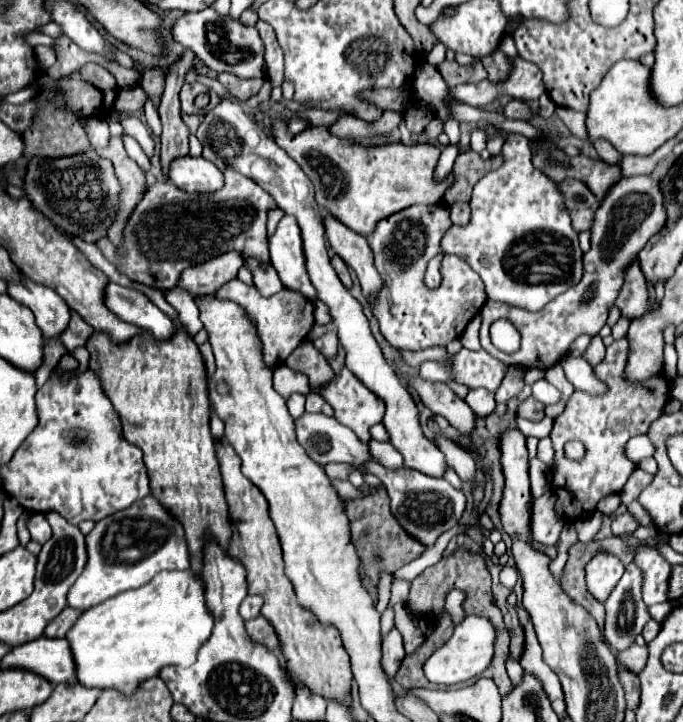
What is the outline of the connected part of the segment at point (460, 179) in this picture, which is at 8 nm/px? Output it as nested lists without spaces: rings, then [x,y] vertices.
[[[467,152],[461,154],[455,160],[453,166],[453,176],[455,176],[455,184],[451,186],[451,190],[447,190],[445,194],[445,202],[451,206],[455,202],[469,202],[471,200],[471,190],[473,186],[491,170],[491,166],[501,166],[499,158],[491,158],[491,160],[483,160],[479,154],[475,152]]]

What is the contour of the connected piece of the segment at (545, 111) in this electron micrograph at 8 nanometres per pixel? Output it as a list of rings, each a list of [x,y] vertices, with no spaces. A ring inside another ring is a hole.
[[[547,92],[542,94],[539,98],[539,109],[537,111],[537,114],[544,118],[549,118],[553,115],[555,109],[556,104],[549,99],[549,94],[547,94]]]

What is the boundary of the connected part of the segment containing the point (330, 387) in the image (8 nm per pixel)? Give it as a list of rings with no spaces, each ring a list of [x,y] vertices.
[[[343,366],[341,372],[335,374],[335,378],[333,378],[331,382],[327,382],[325,386],[321,386],[321,388],[317,388],[317,390],[311,388],[311,392],[323,396],[323,398],[333,406],[335,418],[337,418],[343,426],[349,426],[363,444],[369,444],[369,440],[371,440],[369,428],[371,428],[373,424],[379,424],[379,422],[383,420],[383,416],[385,416],[385,404],[383,404],[383,400],[381,400],[377,394],[373,394],[355,374],[351,374],[351,372],[347,370],[347,366]]]

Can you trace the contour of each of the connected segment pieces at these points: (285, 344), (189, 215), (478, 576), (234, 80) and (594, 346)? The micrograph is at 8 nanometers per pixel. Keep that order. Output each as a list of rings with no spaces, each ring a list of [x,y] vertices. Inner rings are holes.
[[[235,278],[235,280],[227,282],[225,286],[221,286],[217,296],[241,304],[247,310],[247,316],[251,316],[251,320],[257,322],[257,330],[259,330],[259,336],[263,342],[263,358],[265,358],[267,366],[283,364],[287,360],[287,356],[307,338],[307,334],[311,332],[311,328],[315,324],[313,302],[309,298],[305,298],[301,292],[295,292],[289,288],[283,288],[281,292],[265,298],[265,296],[261,296],[261,292],[255,286],[247,286]]]
[[[225,172],[225,186],[219,192],[213,194],[183,194],[175,184],[169,182],[155,182],[147,188],[145,198],[137,204],[133,210],[127,228],[125,228],[125,246],[127,256],[119,258],[115,254],[115,246],[103,238],[97,242],[97,246],[103,250],[105,258],[111,260],[121,272],[125,272],[131,280],[153,286],[159,290],[175,288],[179,282],[179,276],[185,268],[201,264],[205,260],[211,260],[215,256],[221,256],[221,252],[243,252],[245,258],[253,256],[261,262],[269,262],[267,254],[267,214],[277,208],[275,200],[253,180],[239,176],[239,172]]]
[[[459,548],[455,550],[455,554],[451,554],[449,558],[443,558],[439,560],[437,564],[429,566],[425,572],[421,572],[413,582],[411,582],[411,606],[415,610],[419,610],[421,614],[433,614],[435,610],[441,610],[443,608],[443,596],[451,590],[451,588],[459,588],[463,592],[467,592],[467,614],[483,614],[487,618],[491,618],[491,622],[499,628],[499,644],[497,644],[497,654],[495,654],[495,660],[493,666],[490,666],[485,670],[481,676],[488,677],[495,680],[495,684],[499,684],[499,692],[501,696],[507,696],[511,692],[511,680],[507,676],[507,670],[505,666],[501,666],[503,662],[503,656],[509,656],[509,636],[505,632],[505,626],[503,626],[503,616],[501,616],[501,610],[493,604],[493,594],[491,594],[491,574],[489,570],[485,568],[485,562],[481,556],[477,554],[469,554],[467,550]]]
[[[219,74],[217,80],[227,88],[229,96],[233,96],[239,102],[249,100],[251,96],[257,94],[264,83],[264,78],[239,80],[237,76],[231,76],[231,74]]]
[[[595,336],[589,344],[589,348],[583,352],[583,358],[589,360],[589,364],[599,364],[603,358],[605,358],[605,346],[601,342],[601,336]]]

